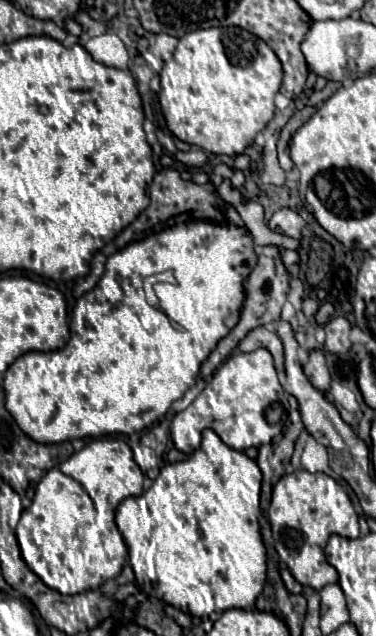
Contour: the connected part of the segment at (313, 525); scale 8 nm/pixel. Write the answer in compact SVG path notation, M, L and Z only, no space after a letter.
M306 470L282 476L272 492L268 520L272 526L274 546L280 560L288 564L292 576L302 586L320 590L328 584L338 582L338 572L324 560L322 546L326 546L332 534L344 538L358 538L358 514L348 494L336 480L322 472L310 474Z

